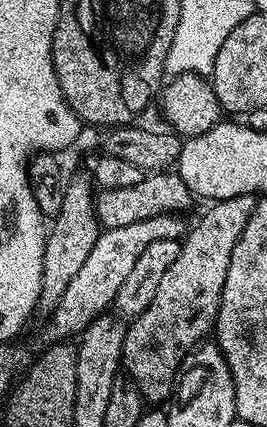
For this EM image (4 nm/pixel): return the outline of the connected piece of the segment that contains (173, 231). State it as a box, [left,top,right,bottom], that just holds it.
[46,214,189,340]

